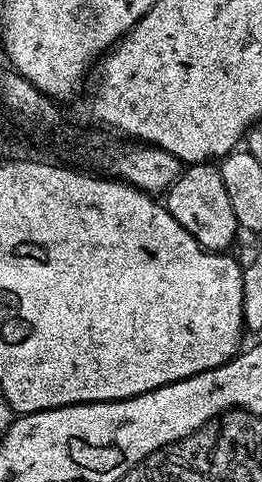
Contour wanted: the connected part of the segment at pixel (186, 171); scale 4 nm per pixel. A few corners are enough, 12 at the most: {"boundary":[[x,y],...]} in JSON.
{"boundary":[[185,166],[166,192],[174,221],[227,252],[238,224],[219,166]]}

